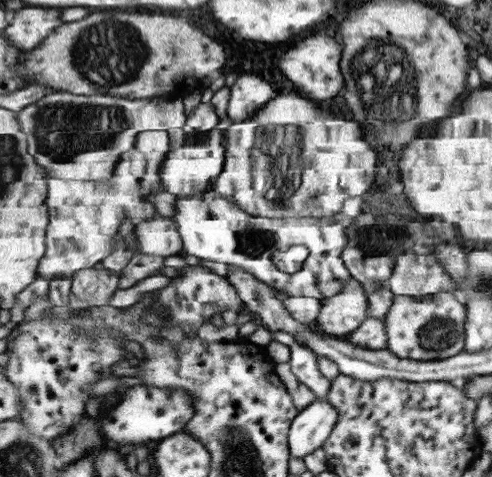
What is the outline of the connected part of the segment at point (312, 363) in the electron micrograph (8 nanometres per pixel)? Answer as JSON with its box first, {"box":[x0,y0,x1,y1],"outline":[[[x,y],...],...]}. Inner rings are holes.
{"box":[271,331,333,399],"outline":[[[285,331],[271,332],[271,338],[289,348],[288,363],[293,375],[307,385],[319,399],[326,399],[333,382],[321,372],[317,353],[304,344],[297,343],[293,335]]]}

